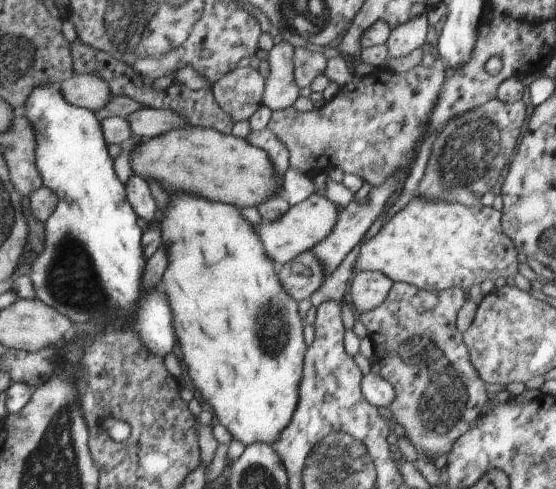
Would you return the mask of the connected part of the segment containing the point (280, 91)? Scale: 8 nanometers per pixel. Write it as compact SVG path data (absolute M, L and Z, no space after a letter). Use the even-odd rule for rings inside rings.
M276 39L267 53L270 72L265 78L261 103L271 112L290 108L298 97L299 88L292 77L293 48L288 42Z

